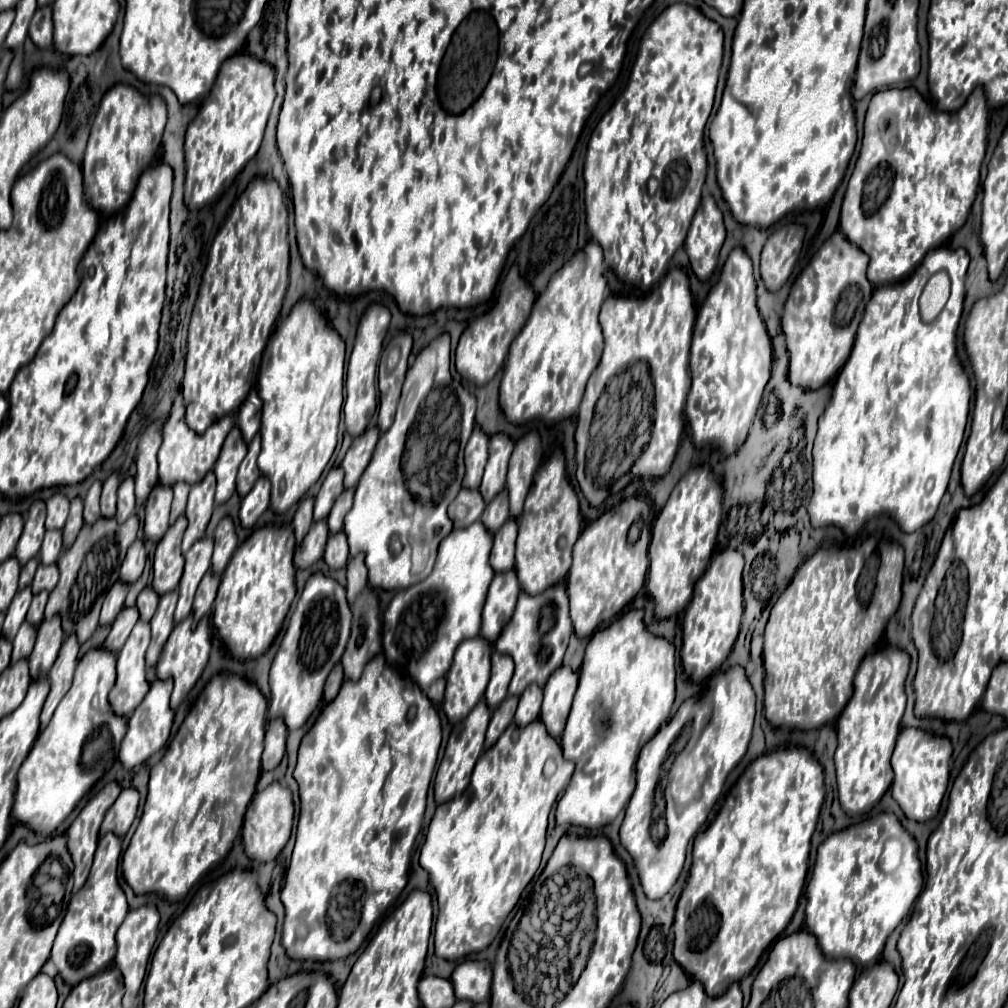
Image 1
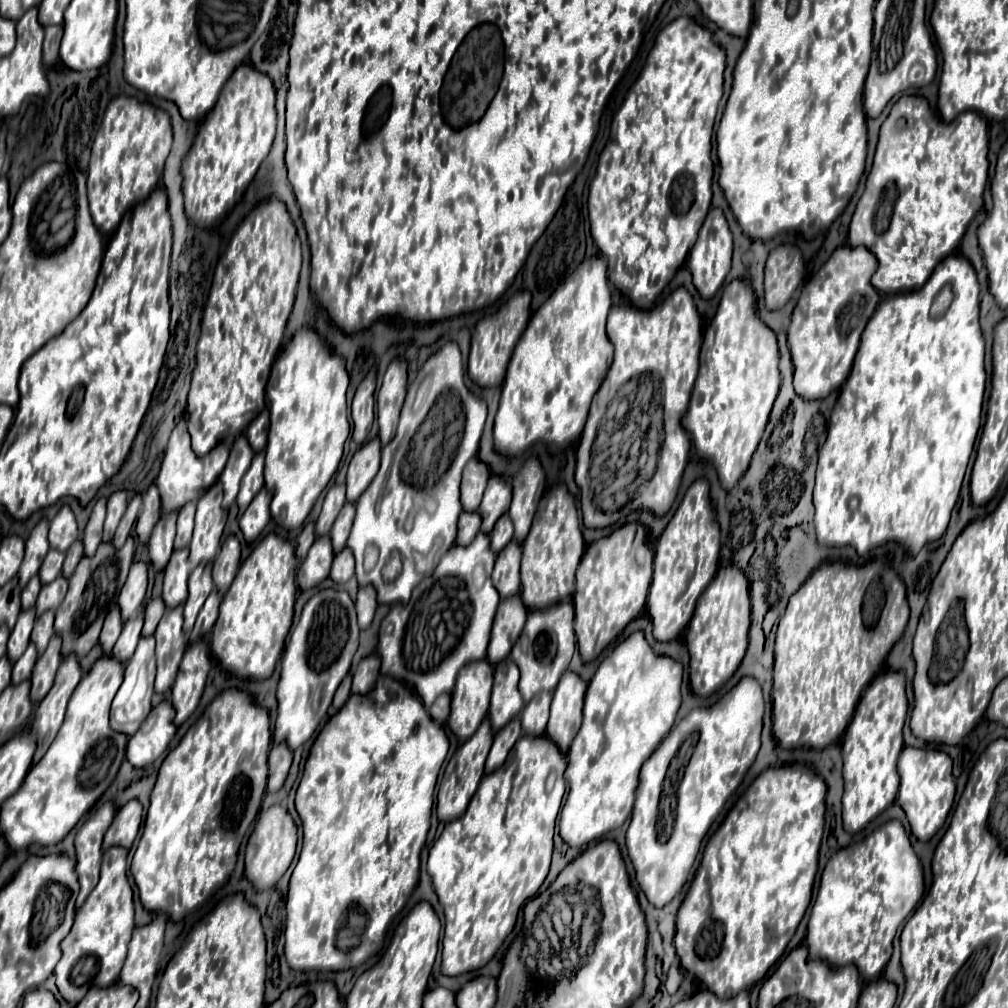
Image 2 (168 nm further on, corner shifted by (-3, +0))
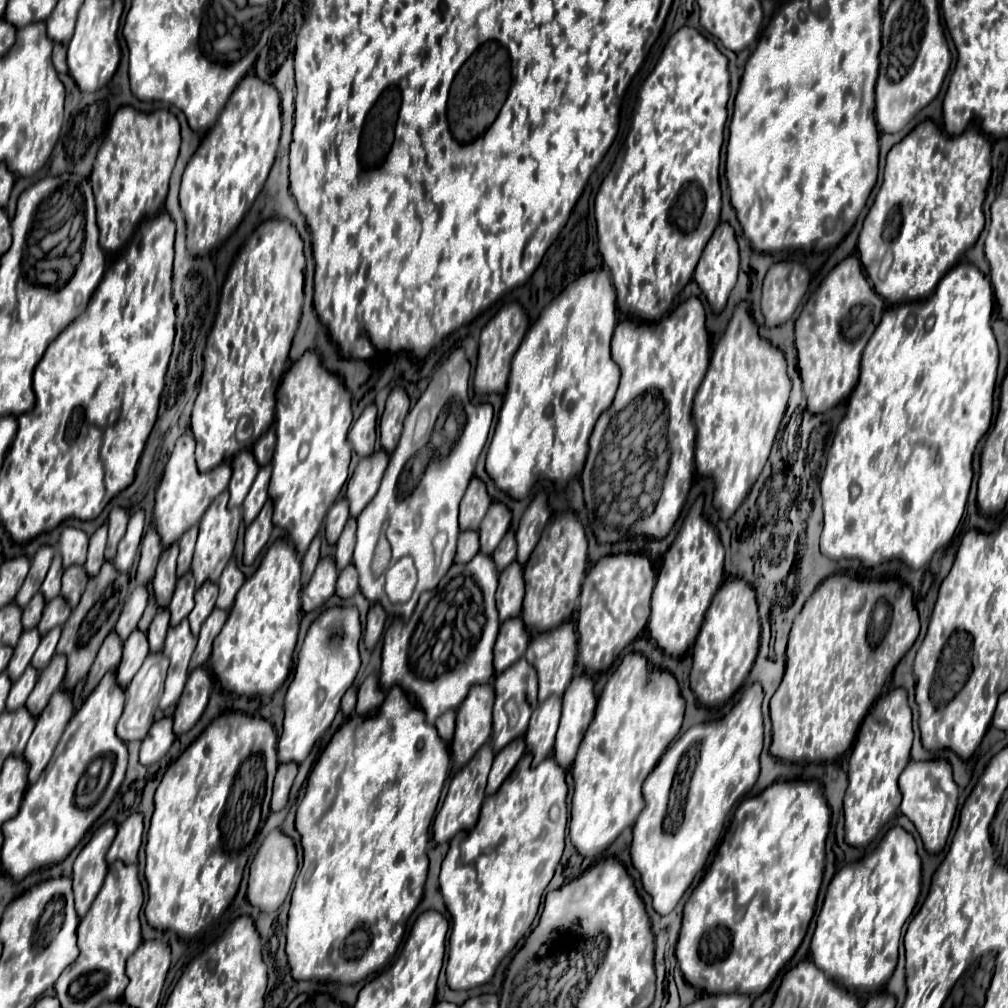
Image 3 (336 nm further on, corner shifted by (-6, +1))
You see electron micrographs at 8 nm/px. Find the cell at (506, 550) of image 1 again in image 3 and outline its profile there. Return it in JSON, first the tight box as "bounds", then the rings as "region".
{"bounds":[497,560,523,620],"region":[[[513,560],[501,574],[499,574],[499,588],[497,588],[497,610],[499,620],[507,620],[511,616],[519,616],[519,608],[523,602],[523,566]]]}

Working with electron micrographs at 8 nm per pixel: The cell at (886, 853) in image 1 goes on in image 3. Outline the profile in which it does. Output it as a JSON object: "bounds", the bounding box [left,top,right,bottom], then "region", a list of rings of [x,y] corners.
{"bounds":[811,826,921,992],"region":[[[893,826],[871,854],[843,866],[833,876],[811,938],[815,966],[851,992],[885,988],[897,964],[901,928],[919,892],[921,860],[915,840],[905,828]]]}

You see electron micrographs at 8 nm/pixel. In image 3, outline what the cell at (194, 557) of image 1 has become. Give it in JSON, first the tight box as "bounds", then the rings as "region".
{"bounds":[189,580,217,636],"region":[[[205,580],[203,586],[195,592],[195,608],[189,614],[189,624],[191,624],[193,636],[199,634],[199,628],[203,624],[203,620],[215,608],[215,600],[217,600],[217,584],[213,584],[211,580]]]}

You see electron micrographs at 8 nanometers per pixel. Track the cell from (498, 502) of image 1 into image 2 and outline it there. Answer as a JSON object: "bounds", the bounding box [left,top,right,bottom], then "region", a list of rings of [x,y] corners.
{"bounds":[490,515,514,553],"region":[[[502,515],[490,535],[490,541],[492,541],[492,551],[494,553],[500,553],[514,537],[514,527],[512,527],[512,521],[508,515]]]}

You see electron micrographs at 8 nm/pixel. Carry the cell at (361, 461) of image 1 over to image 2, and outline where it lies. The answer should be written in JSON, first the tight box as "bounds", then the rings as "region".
{"bounds":[346,439,380,503],"region":[[[372,439],[364,443],[352,457],[348,467],[348,479],[346,479],[346,501],[356,503],[358,497],[364,493],[364,489],[372,483],[380,469],[380,441]]]}

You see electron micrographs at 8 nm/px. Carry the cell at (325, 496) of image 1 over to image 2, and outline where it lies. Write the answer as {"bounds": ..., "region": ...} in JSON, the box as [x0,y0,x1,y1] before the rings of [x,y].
{"bounds":[316,485,346,535],"region":[[[332,485],[326,493],[322,513],[316,523],[316,533],[318,535],[328,535],[332,529],[332,523],[336,521],[342,505],[346,503],[346,487],[344,485]]]}

